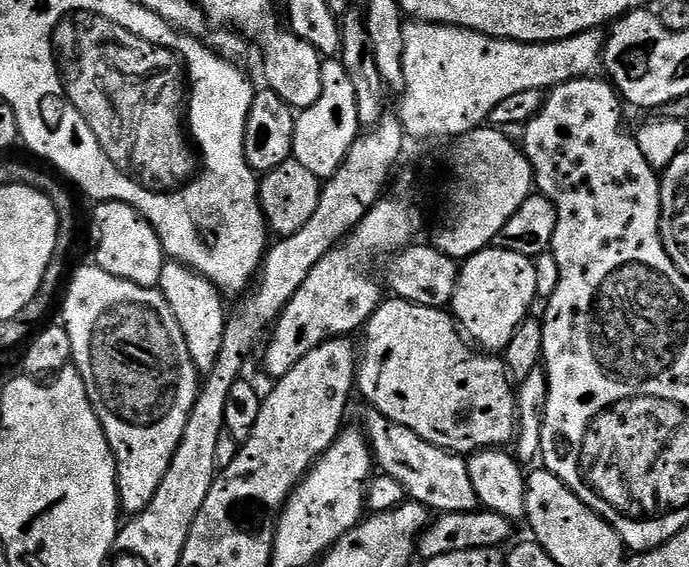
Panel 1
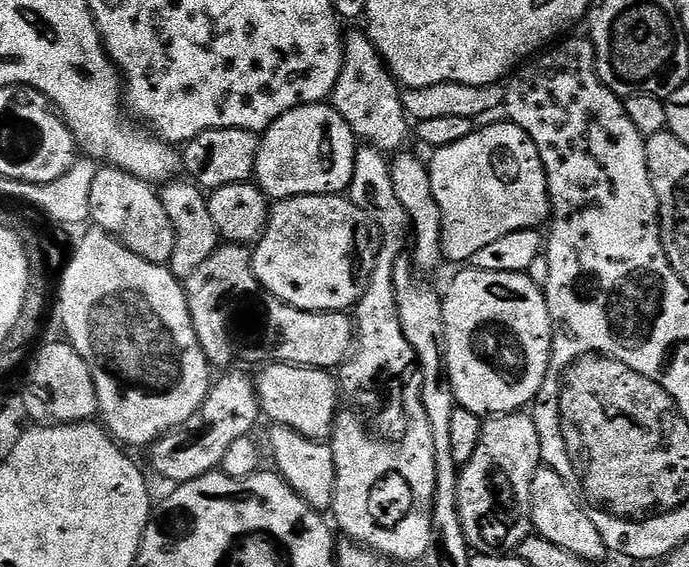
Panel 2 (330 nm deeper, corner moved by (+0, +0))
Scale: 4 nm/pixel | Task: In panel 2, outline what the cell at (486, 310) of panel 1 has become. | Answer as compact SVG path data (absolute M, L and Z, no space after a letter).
M471 266L457 272L460 273L448 284L448 293L445 291L442 296L444 305L444 354L448 377L452 383L452 393L456 396L457 405L470 410L475 416L481 418L504 416L507 412L519 412L527 409L532 401L536 399L538 390L542 390L542 382L546 378L550 368L550 358L552 357L552 319L550 318L550 310L541 285L534 283L523 272L502 274L501 272L491 272L490 270L478 270Z

